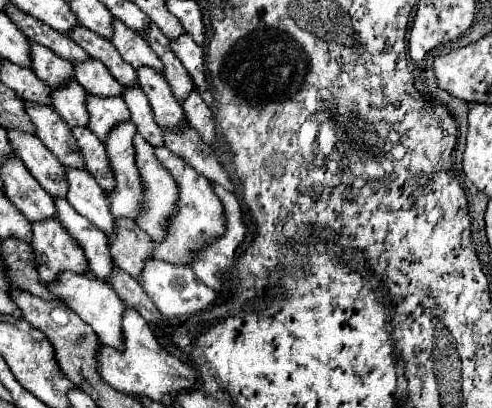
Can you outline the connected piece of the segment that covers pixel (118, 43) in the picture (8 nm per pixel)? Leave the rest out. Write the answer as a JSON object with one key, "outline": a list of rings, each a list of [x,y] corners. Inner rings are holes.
{"outline":[[[118,19],[112,21],[110,43],[124,57],[124,61],[128,61],[132,67],[146,65],[146,67],[154,67],[156,71],[160,71],[160,59],[152,53],[152,49],[148,49],[148,43],[140,37],[140,33],[128,29]]]}

